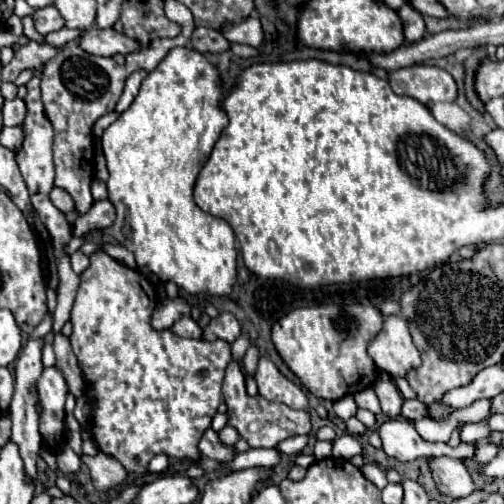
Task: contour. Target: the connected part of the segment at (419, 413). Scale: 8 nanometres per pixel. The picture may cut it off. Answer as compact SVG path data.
M410 399L410 401L404 401L400 415L402 415L402 417L406 417L406 419L412 419L412 421L416 421L416 419L422 419L422 417L426 417L428 413L426 413L426 407L424 407L424 403L420 403L418 399Z

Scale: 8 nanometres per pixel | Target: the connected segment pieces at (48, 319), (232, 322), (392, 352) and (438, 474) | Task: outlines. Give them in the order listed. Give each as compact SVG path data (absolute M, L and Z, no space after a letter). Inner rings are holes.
M48 312L43 321L28 335L29 339L42 338L52 331L53 326L53 314Z
M220 313L216 319L210 321L210 325L204 329L206 341L224 339L226 343L232 343L240 335L240 325L232 313Z
M400 315L384 317L380 333L368 343L368 355L378 369L384 369L392 377L404 377L408 369L422 363L420 353L412 343L408 323Z
M432 457L430 461L432 477L440 489L440 493L452 497L452 499L462 499L474 493L478 487L474 485L468 469L460 459L452 457Z

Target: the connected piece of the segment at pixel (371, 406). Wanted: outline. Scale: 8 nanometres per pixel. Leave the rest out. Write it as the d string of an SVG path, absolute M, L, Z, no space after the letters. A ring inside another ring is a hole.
M372 389L358 391L358 393L354 395L354 401L356 401L356 405L358 405L358 407L368 409L368 411L372 411L374 415L378 415L378 413L380 413L380 401L378 401L378 397L376 397L376 393L374 393Z

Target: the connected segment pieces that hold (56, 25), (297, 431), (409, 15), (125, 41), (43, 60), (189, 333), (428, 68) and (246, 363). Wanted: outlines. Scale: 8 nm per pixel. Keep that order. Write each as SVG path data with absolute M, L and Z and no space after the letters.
M48 5L34 13L34 25L40 35L48 35L64 27L64 17L60 15L60 11L54 5Z
M232 361L226 369L226 377L224 377L224 387L222 387L222 393L224 393L224 399L226 399L226 405L228 405L228 415L230 415L230 425L234 425L240 433L240 437L244 437L250 447L258 449L258 447L276 447L276 443L280 443L282 439L286 437L292 437L292 435L306 435L310 433L312 425L310 425L310 415L306 411L298 411L298 409L292 409L284 403L272 403L260 395L256 397L250 397L246 393L246 381L244 381L244 371L242 367Z
M406 3L400 11L398 11L400 19L402 19L402 27L404 27L404 37L406 37L406 43L416 43L420 39L424 39L426 35L426 25L424 25L424 19L418 11L412 9L410 3Z
M92 27L84 31L78 39L78 47L82 47L90 55L100 55L100 57L112 57L114 53L130 53L136 49L142 49L142 45L134 39L128 39L126 35L120 35L114 29L98 29Z
M30 41L28 45L20 47L14 53L14 59L4 67L4 81L16 81L16 77L24 69L42 69L58 53L60 53L58 47Z
M184 317L184 319L176 321L174 327L172 327L172 331L176 335L180 335L180 337L192 337L192 339L200 339L202 337L200 325L194 319L190 319L190 317Z
M412 65L390 73L396 95L408 95L426 107L438 101L456 101L458 85L454 77L436 65Z
M250 345L250 349L246 351L244 355L244 361L242 361L242 367L248 375L254 377L254 371L256 371L256 365L258 365L258 349L254 345Z

